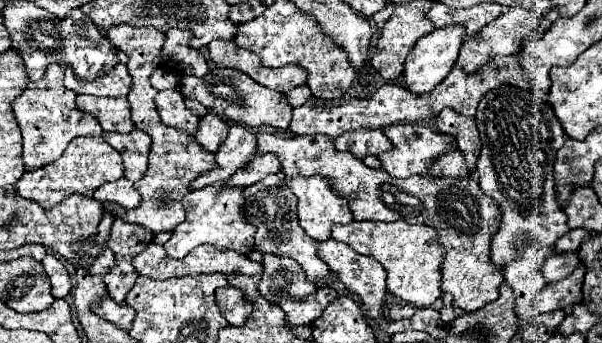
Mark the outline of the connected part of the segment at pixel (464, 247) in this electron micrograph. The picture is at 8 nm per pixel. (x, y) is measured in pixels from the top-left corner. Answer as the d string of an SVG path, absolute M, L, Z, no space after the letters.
M259 133L257 135L257 153L273 151L281 159L281 173L285 175L325 175L327 179L333 181L333 187L343 195L351 199L351 211L357 221L409 221L409 223L423 223L431 225L439 233L439 243L445 247L445 259L441 263L441 291L453 295L453 303L461 307L463 311L477 311L483 305L491 303L499 295L499 285L503 283L503 273L491 263L489 257L489 245L491 245L491 235L497 231L497 223L501 219L501 211L497 211L497 203L483 195L479 189L479 183L473 181L473 177L467 179L425 179L421 175L413 175L407 179L397 179L391 177L383 169L371 169L367 167L361 159L357 159L349 151L337 151L335 149L335 139L329 135L295 135L295 137L283 137L283 135L273 135L273 133Z

